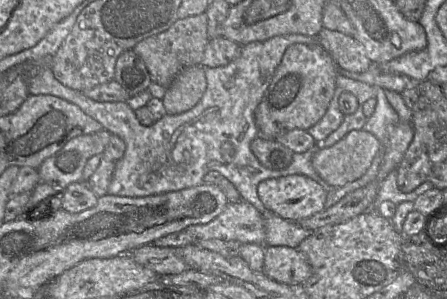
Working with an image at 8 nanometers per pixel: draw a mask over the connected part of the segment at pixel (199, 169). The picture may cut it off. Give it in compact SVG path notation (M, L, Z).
M288 34L241 45L239 57L228 65L203 67L207 87L197 105L181 114L165 115L151 126L141 125L127 102L98 102L81 91L64 86L54 77L50 67L45 67L30 80L28 91L29 95L51 95L77 105L85 114L100 122L105 130L125 142L125 153L116 161L107 192L110 195L146 197L179 191L203 184L204 176L210 171L216 171L236 187L242 200L228 202L223 212L209 223L191 225L184 231L195 236L197 241L215 238L234 245L264 245L265 222L255 208L256 200L261 202L257 193L260 182L297 174L313 179L328 192L335 189L330 188L313 168L312 157L318 144L306 152L294 153L290 165L282 170L264 167L250 149L251 142L259 135L255 111L286 49L296 43L312 44L316 40L316 36Z

